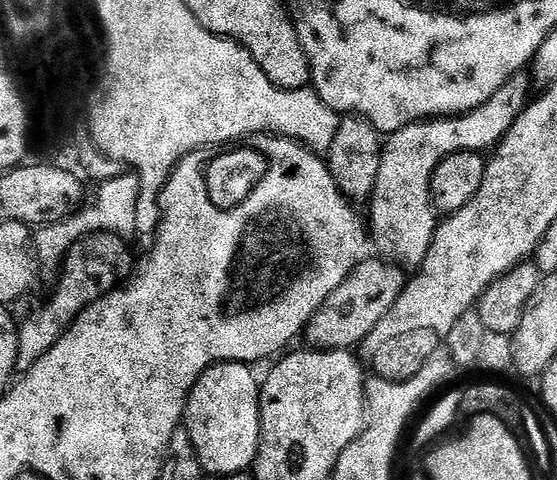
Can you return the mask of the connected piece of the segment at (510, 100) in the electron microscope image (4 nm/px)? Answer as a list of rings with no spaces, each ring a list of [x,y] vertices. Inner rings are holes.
[[[521,73],[506,81],[506,85],[502,85],[502,89],[498,89],[498,93],[494,93],[494,97],[478,109],[464,115],[411,123],[387,136],[382,169],[378,169],[378,181],[370,196],[370,238],[375,250],[385,260],[404,269],[419,268],[424,262],[438,226],[438,212],[433,198],[436,170],[459,151],[488,153],[500,146],[530,102],[526,76]]]

